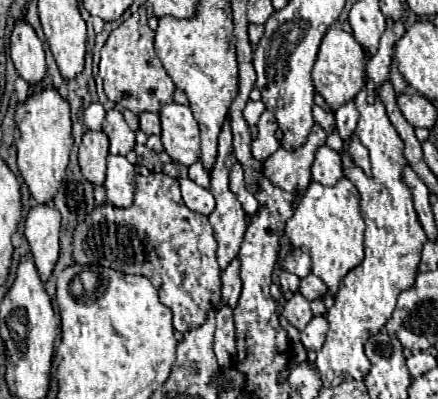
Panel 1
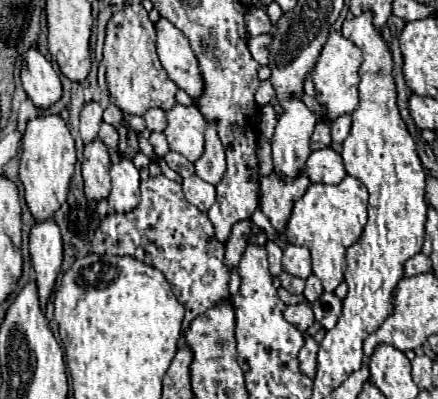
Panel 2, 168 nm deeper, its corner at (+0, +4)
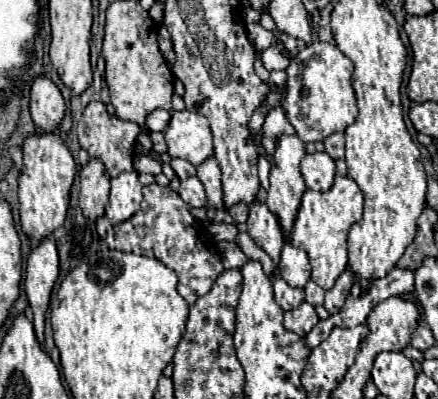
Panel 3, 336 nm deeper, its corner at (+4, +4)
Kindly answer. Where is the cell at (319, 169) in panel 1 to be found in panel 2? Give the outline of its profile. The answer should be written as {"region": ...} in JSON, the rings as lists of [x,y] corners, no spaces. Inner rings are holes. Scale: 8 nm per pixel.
{"region":[[[323,148],[311,152],[305,174],[313,184],[339,184],[345,178],[345,168],[341,156],[333,148]]]}

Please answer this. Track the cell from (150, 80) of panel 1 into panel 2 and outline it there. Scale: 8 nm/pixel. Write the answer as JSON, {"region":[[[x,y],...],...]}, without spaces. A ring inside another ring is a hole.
{"region":[[[129,4],[115,12],[109,20],[103,46],[103,62],[107,66],[109,92],[123,114],[143,116],[149,108],[171,110],[175,106],[177,86],[159,62],[155,52],[155,26],[141,4]]]}

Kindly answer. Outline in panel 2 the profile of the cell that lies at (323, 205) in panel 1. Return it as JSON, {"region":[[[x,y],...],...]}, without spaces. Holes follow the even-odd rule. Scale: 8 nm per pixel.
{"region":[[[345,176],[339,184],[311,184],[303,198],[293,206],[291,218],[285,228],[289,244],[309,248],[313,258],[313,274],[321,280],[325,292],[333,292],[343,282],[347,268],[345,252],[353,246],[367,224],[367,188],[353,176]]]}

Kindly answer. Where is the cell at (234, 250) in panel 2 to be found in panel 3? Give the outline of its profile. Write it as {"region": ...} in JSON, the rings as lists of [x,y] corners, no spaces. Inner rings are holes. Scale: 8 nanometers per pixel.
{"region":[[[239,202],[239,204],[235,204],[235,206],[231,206],[229,210],[227,210],[231,216],[233,216],[233,220],[237,222],[237,224],[243,224],[243,222],[247,222],[247,214],[249,214],[249,204],[243,204],[243,202]]]}

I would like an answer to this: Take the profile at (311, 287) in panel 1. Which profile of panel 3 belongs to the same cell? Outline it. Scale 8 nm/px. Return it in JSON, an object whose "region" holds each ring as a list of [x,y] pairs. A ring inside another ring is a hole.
{"region":[[[307,282],[307,286],[305,286],[305,302],[309,302],[311,306],[319,306],[319,304],[323,304],[323,296],[325,296],[325,290],[323,288],[319,288],[315,282]]]}

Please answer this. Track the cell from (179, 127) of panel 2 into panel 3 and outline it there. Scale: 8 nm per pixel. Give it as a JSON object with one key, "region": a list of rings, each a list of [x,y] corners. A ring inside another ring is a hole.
{"region":[[[173,112],[165,130],[165,140],[171,158],[189,160],[193,166],[199,166],[203,160],[213,156],[209,120],[197,112]]]}

